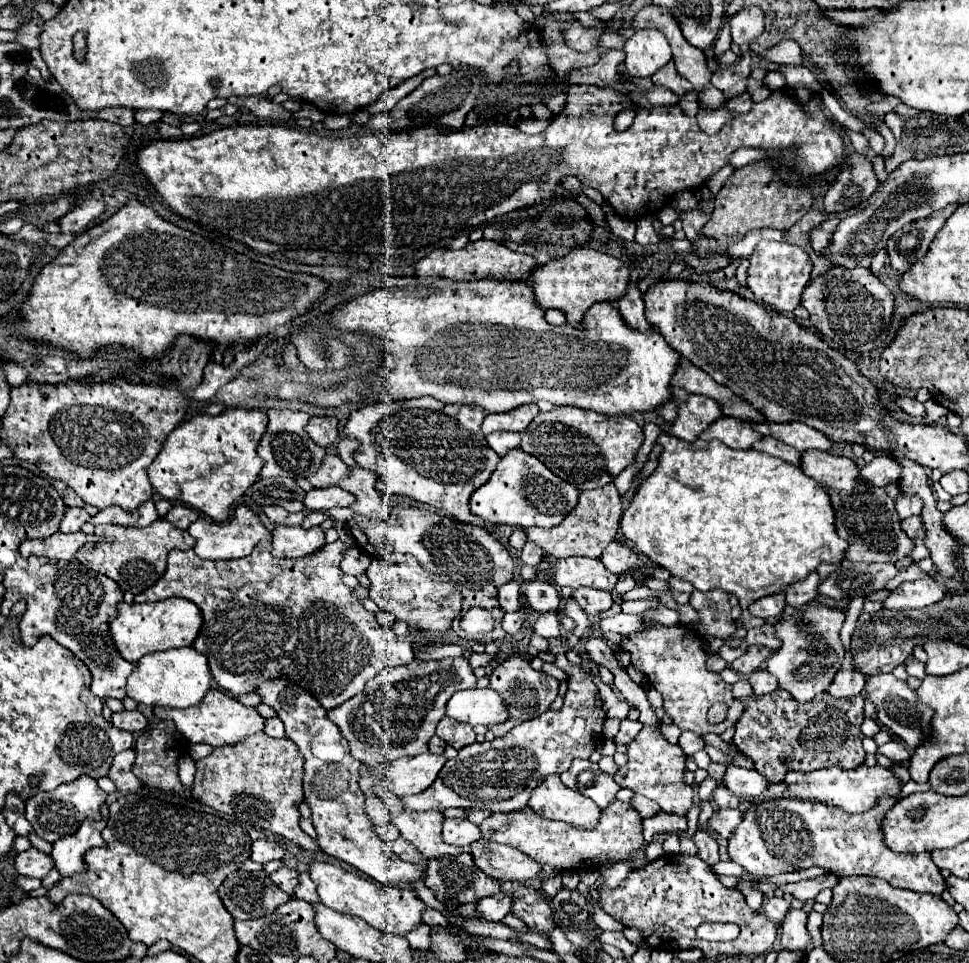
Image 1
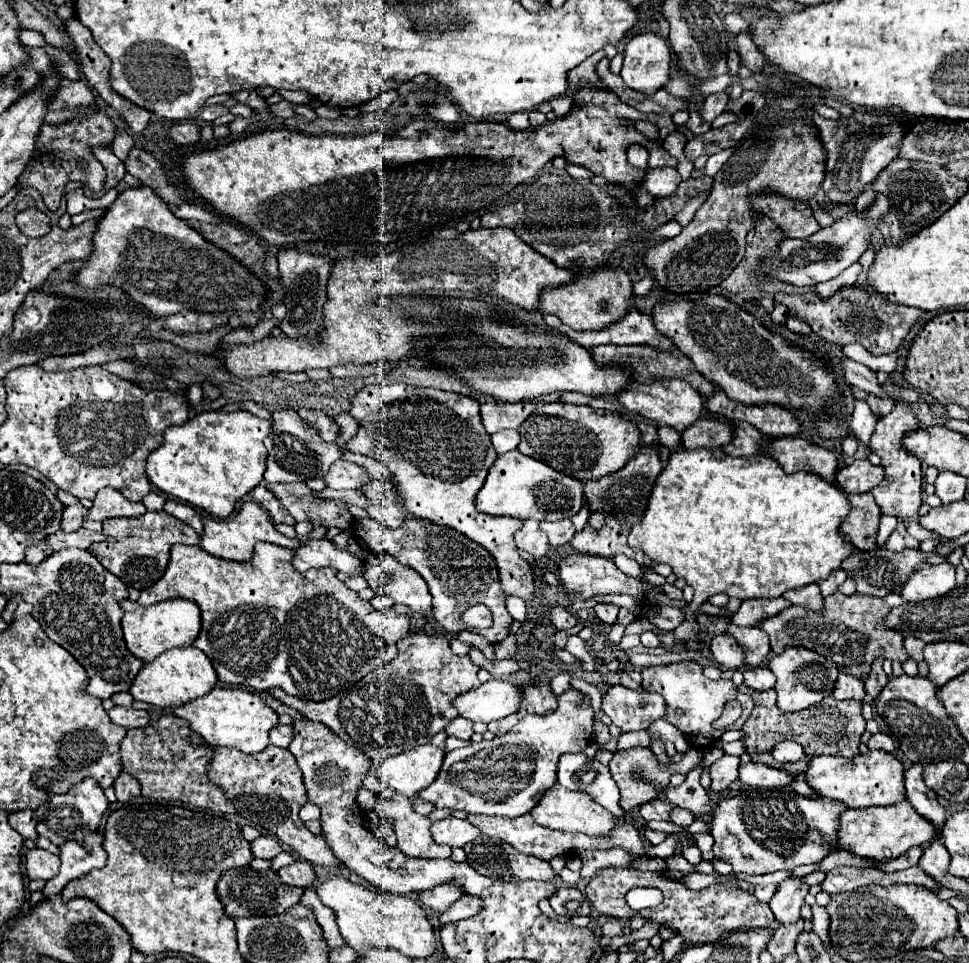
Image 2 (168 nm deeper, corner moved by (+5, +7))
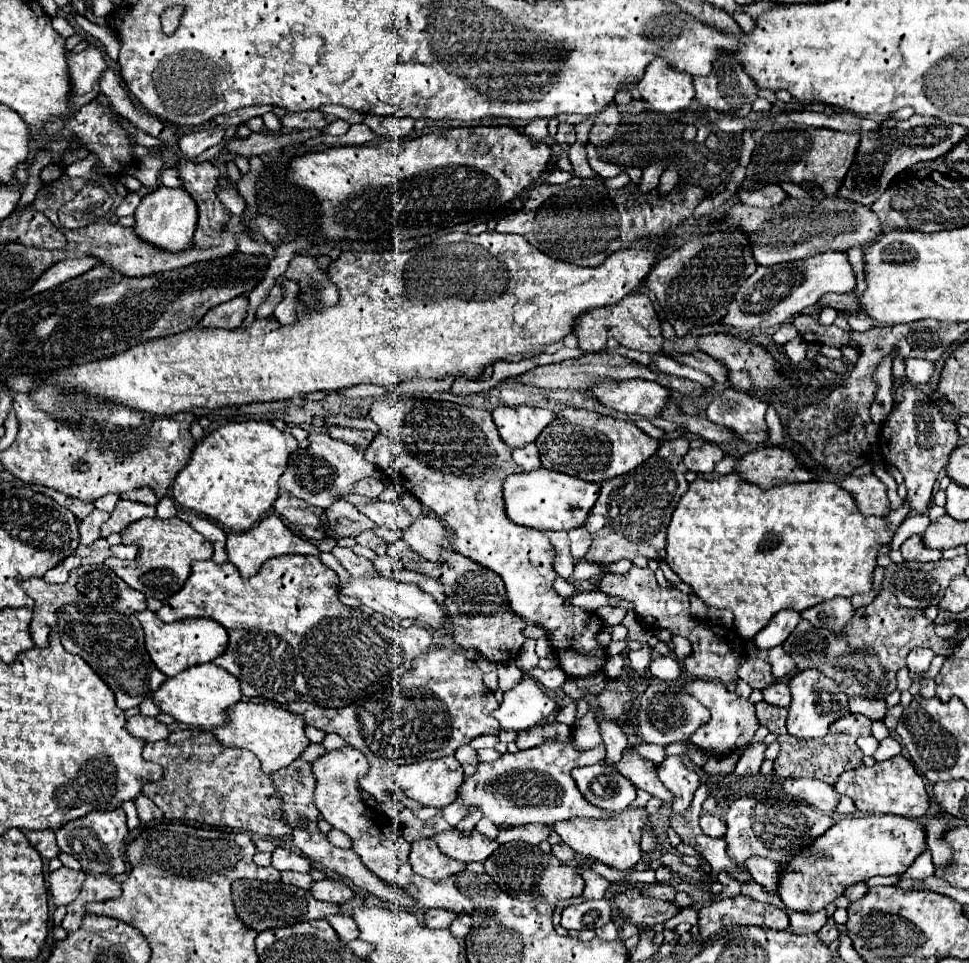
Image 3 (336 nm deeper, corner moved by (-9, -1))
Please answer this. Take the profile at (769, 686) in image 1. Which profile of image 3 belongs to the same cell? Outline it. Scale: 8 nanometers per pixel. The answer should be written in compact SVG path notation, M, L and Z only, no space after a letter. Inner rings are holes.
M779 681L775 683L775 687L767 687L767 691L763 691L763 701L775 707L789 707L791 703L789 685L785 681Z

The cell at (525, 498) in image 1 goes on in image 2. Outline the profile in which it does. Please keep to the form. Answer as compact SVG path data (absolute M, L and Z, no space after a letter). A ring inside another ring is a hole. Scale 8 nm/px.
M519 449L509 451L497 457L497 463L489 467L489 475L475 497L475 505L481 513L487 515L507 515L517 519L535 519L535 521L561 521L573 517L583 505L581 481L557 473L549 465L525 457Z

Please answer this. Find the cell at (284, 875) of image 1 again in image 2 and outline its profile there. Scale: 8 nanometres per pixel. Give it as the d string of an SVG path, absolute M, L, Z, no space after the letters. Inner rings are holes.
M295 861L279 871L279 877L283 883L293 887L311 887L315 879L315 871L309 861Z

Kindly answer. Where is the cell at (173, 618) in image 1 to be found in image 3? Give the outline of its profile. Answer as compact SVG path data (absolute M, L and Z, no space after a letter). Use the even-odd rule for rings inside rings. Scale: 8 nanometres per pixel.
M145 609L137 613L137 619L143 625L145 631L145 647L153 659L153 663L163 671L167 677L173 677L193 665L211 663L219 655L225 653L229 635L223 625L211 621L211 619L185 619L179 623L163 623L153 611Z

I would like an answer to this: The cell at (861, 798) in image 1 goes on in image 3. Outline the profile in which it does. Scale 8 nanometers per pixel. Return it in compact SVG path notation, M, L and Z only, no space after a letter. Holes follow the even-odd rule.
M897 755L883 763L875 763L873 767L861 765L859 769L845 771L837 779L835 789L839 795L851 797L855 801L855 807L861 813L899 815L899 817L907 817L907 819L921 819L929 811L929 795L927 795L925 783L923 783L921 775L915 771L915 767L909 763L909 759L903 755Z

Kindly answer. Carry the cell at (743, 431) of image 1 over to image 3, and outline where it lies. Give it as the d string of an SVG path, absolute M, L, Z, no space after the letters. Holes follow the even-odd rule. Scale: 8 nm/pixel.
M703 443L699 449L689 449L685 455L685 465L695 473L711 473L721 459L723 451L715 443Z

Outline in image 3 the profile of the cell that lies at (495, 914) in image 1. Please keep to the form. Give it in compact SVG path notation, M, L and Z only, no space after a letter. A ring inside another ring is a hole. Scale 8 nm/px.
M459 915L451 923L451 927L449 927L449 931L453 933L453 937L457 937L457 939L463 939L469 933L469 929L471 929L471 917L469 915Z

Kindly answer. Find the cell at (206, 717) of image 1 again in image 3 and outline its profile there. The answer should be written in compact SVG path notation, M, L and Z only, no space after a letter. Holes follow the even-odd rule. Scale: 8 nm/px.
M253 701L237 703L237 707L231 709L231 725L215 727L213 735L221 743L225 743L227 747L237 747L237 749L251 751L261 761L263 771L269 773L269 775L273 775L275 771L291 765L295 759L299 759L301 753L311 743L305 735L303 715L293 715L287 709L277 709L273 705L253 703Z

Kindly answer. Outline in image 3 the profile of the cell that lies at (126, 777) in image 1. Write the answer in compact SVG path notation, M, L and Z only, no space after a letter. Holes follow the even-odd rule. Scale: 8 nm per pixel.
M139 795L139 797L135 799L135 805L137 805L137 813L139 813L141 825L163 819L163 813L161 813L161 811L151 803L151 799L147 799L145 795Z

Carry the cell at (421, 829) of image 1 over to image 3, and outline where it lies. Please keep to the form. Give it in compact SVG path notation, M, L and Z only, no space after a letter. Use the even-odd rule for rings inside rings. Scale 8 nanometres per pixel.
M433 843L433 853L411 855L409 861L411 861L411 867L417 875L433 879L433 881L447 879L447 877L451 877L451 875L465 869L463 863L459 863L455 859L447 859L447 855L443 855L439 851L439 847L435 847L435 843Z

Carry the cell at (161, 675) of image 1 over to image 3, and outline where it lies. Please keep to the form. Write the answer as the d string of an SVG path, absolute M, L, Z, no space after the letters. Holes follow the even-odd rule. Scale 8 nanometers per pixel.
M213 663L207 665L195 665L187 669L185 673L179 673L175 677L169 677L159 691L155 691L155 705L167 715L173 715L177 721L195 725L201 729L215 729L225 723L229 723L229 709L239 703L243 697L241 693L241 681L233 677L227 671L221 671Z

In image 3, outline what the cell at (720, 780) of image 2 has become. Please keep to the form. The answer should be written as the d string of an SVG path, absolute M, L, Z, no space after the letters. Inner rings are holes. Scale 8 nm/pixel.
M765 741L751 743L749 749L745 749L745 753L741 755L741 759L739 759L737 767L735 767L735 773L737 773L737 775L759 773L761 763L765 761L765 749L767 749L767 743L765 743Z

